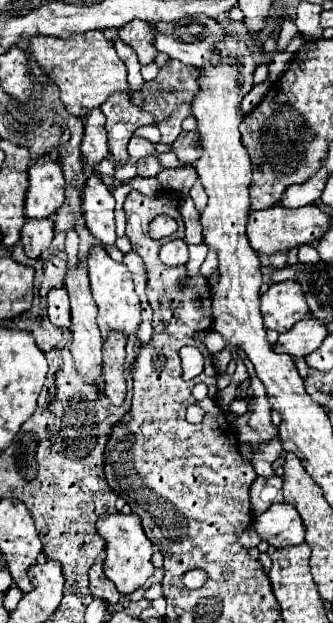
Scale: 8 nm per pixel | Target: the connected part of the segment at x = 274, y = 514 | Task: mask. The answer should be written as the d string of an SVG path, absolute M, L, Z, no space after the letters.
M287 502L271 504L271 508L253 518L251 526L261 536L261 540L269 542L275 548L303 544L305 540L303 520L299 512Z

